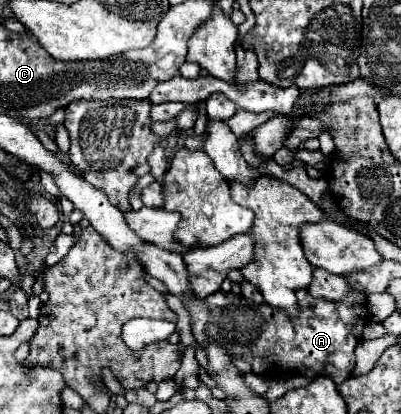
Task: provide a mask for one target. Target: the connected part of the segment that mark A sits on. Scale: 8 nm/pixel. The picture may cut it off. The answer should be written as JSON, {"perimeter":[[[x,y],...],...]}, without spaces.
{"perimeter":[[[306,289],[298,291],[300,315],[298,319],[290,319],[286,311],[274,311],[266,303],[252,303],[250,299],[234,293],[214,293],[206,297],[206,305],[210,307],[210,323],[206,323],[206,331],[210,331],[210,339],[218,339],[222,347],[230,347],[230,355],[242,359],[252,365],[252,373],[264,375],[266,365],[276,367],[280,373],[298,371],[298,369],[322,369],[322,375],[334,379],[340,385],[354,369],[354,347],[362,339],[364,327],[370,322],[368,297],[366,293],[354,293],[350,299],[342,299],[342,303],[330,303],[328,299],[314,299]]]}

